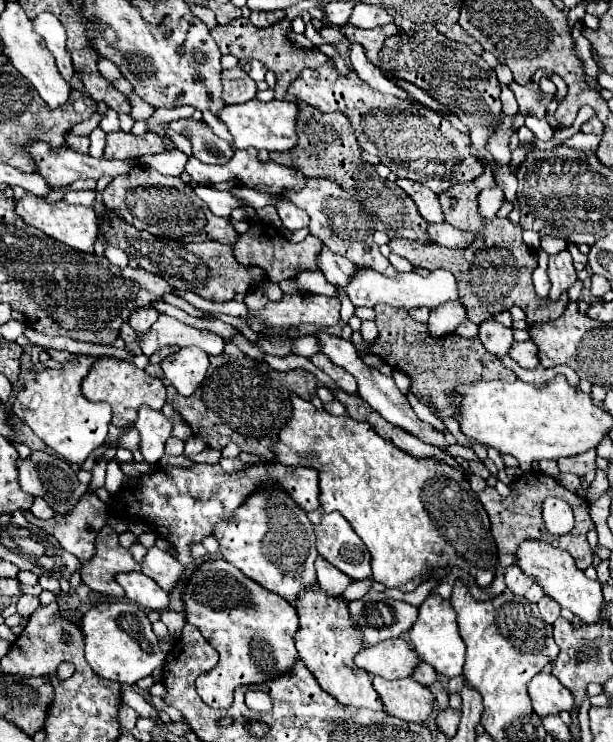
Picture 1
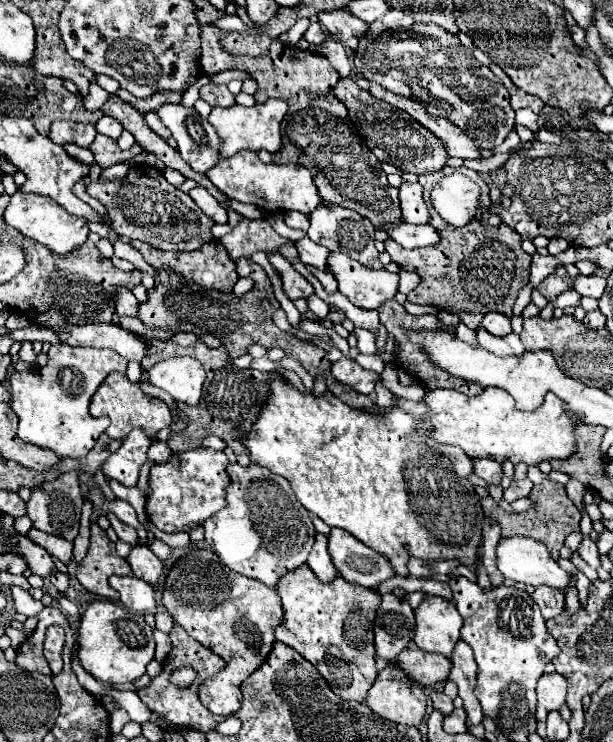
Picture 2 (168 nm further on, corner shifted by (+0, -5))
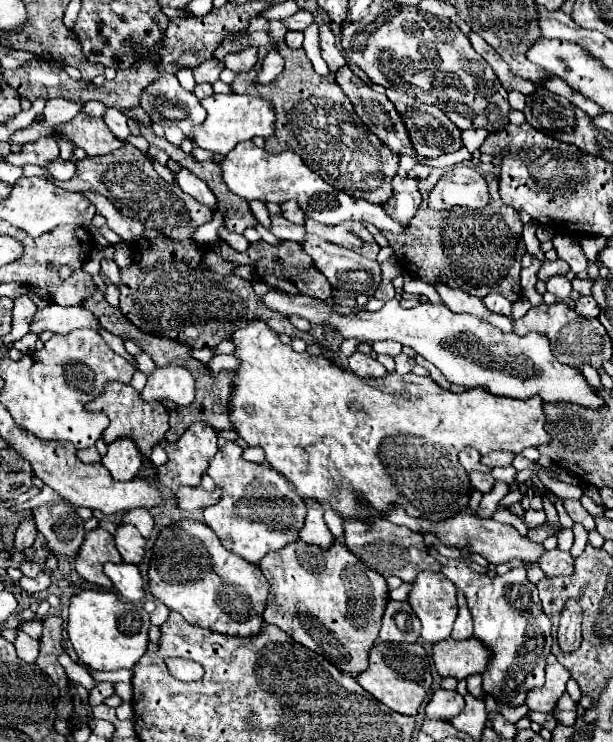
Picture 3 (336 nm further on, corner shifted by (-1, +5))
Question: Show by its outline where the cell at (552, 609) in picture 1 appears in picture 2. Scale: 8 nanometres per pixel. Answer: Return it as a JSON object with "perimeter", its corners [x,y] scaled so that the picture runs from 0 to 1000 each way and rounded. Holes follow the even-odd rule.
{"perimeter":[[[883,787],[883,790],[873,792],[873,798],[866,803],[879,814],[889,836],[909,830],[922,817],[922,798],[912,795],[912,792],[899,792],[899,790]]]}

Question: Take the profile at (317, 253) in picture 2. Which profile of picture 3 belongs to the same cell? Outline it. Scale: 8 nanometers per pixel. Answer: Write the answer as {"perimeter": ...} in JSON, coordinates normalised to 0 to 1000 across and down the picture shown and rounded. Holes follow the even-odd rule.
{"perimeter":[[[444,291],[444,315],[457,323],[476,323],[476,326],[493,326],[499,318],[496,305],[476,302],[457,291]]]}

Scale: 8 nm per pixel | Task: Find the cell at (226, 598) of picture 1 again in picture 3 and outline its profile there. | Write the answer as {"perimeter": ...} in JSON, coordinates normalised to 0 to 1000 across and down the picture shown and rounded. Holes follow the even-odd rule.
{"perimeter":[[[297,701],[264,714],[251,733],[251,747],[245,755],[241,776],[245,776],[245,795],[251,806],[258,806],[277,822],[297,827],[300,836],[316,844],[339,846],[339,849],[372,854],[372,857],[388,857],[388,860],[411,860],[424,854],[431,844],[427,825],[440,801],[437,782],[431,779],[431,774],[424,771],[418,760],[408,760],[395,755],[392,749],[372,744],[359,733],[356,722],[346,720],[346,714],[339,714],[339,709],[333,709],[330,704]]]}

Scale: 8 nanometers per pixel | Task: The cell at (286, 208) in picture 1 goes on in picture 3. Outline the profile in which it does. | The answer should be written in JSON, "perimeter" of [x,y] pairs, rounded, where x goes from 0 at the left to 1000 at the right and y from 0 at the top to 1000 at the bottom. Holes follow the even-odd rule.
{"perimeter":[[[463,272],[463,275],[457,275],[457,280],[460,280],[460,291],[467,294],[467,296],[473,296],[473,299],[480,299],[480,302],[496,302],[496,296],[499,296],[499,291],[496,291],[496,286],[489,283],[489,278],[483,278],[483,272]]]}

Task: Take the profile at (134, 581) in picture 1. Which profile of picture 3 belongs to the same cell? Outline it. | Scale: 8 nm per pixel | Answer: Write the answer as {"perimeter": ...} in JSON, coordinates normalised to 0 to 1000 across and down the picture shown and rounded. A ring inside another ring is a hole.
{"perimeter":[[[170,760],[170,771],[173,776],[186,784],[186,792],[212,811],[225,811],[238,803],[238,787],[235,779],[225,768],[225,763],[219,760]]]}

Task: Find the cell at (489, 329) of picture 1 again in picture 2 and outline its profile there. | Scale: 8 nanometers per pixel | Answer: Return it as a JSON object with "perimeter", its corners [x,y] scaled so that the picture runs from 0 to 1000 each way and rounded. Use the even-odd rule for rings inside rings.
{"perimeter":[[[794,420],[794,426],[788,426],[785,431],[785,439],[808,453],[827,453],[827,447],[834,447],[830,429],[817,420]]]}

